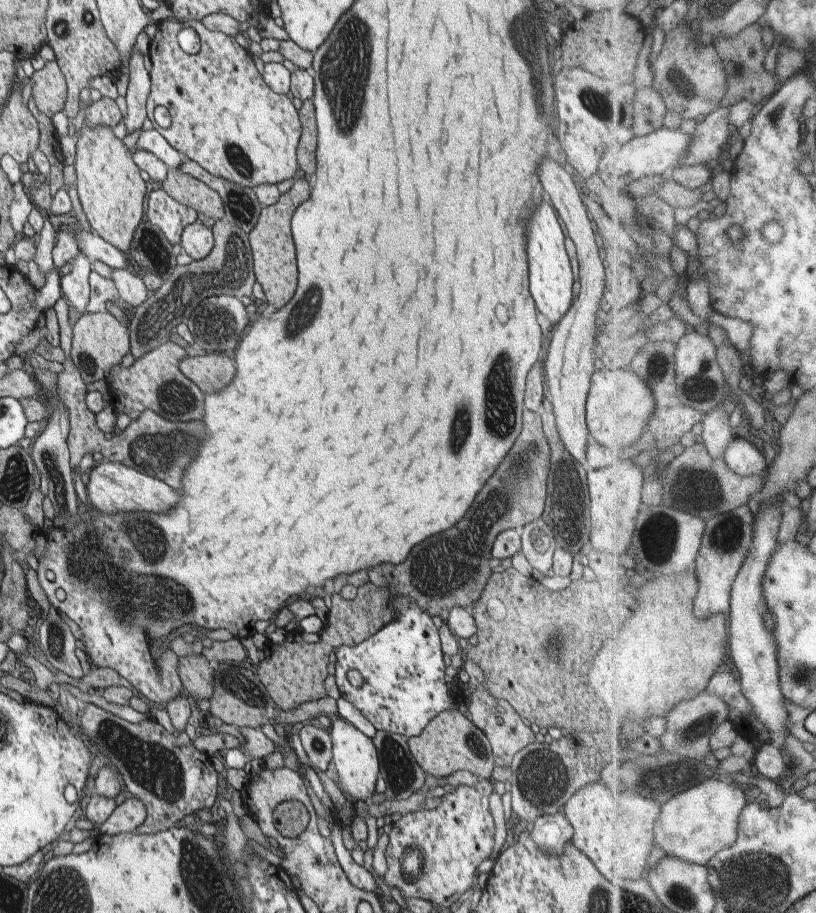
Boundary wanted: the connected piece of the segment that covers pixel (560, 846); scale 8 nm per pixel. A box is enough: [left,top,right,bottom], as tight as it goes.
[529,812,573,854]

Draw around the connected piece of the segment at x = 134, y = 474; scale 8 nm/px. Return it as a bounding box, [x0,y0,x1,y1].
[80,461,179,513]

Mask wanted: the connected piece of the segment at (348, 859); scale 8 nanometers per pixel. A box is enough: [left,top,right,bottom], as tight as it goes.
[332,824,380,893]

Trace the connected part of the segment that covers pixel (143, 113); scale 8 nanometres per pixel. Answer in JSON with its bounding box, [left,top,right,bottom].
[123,51,151,134]

